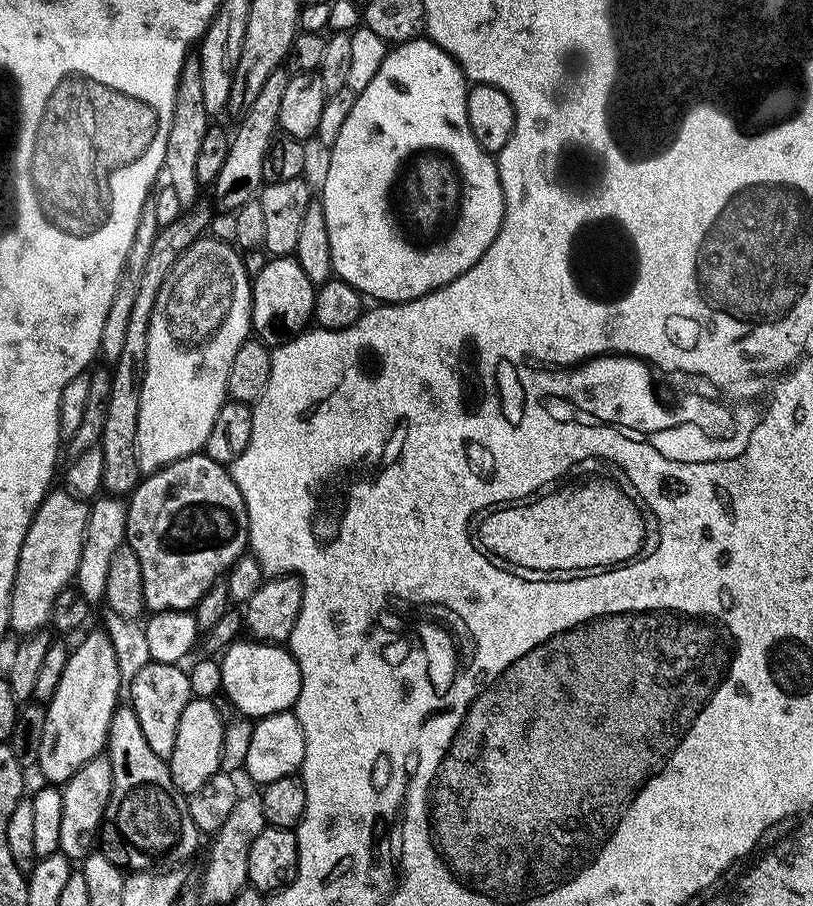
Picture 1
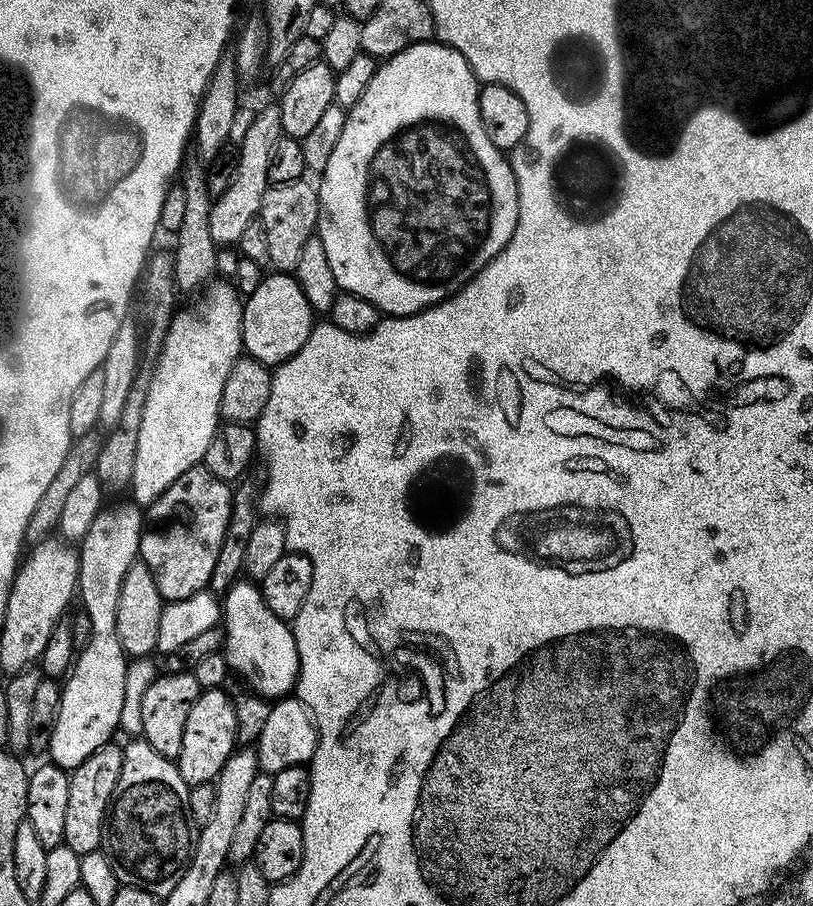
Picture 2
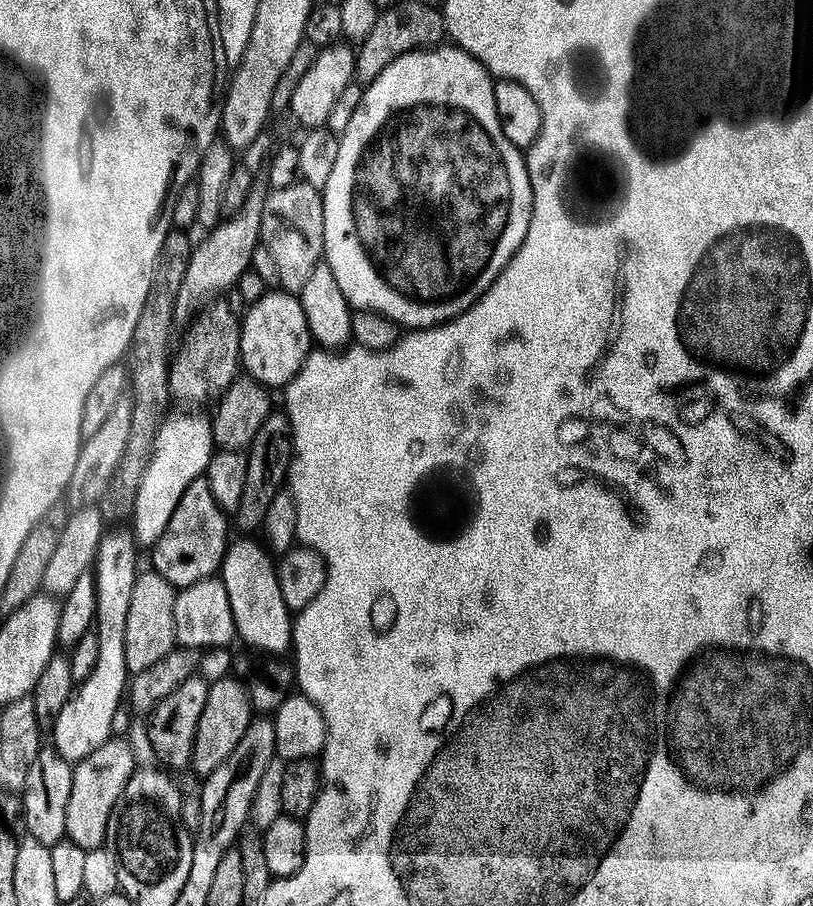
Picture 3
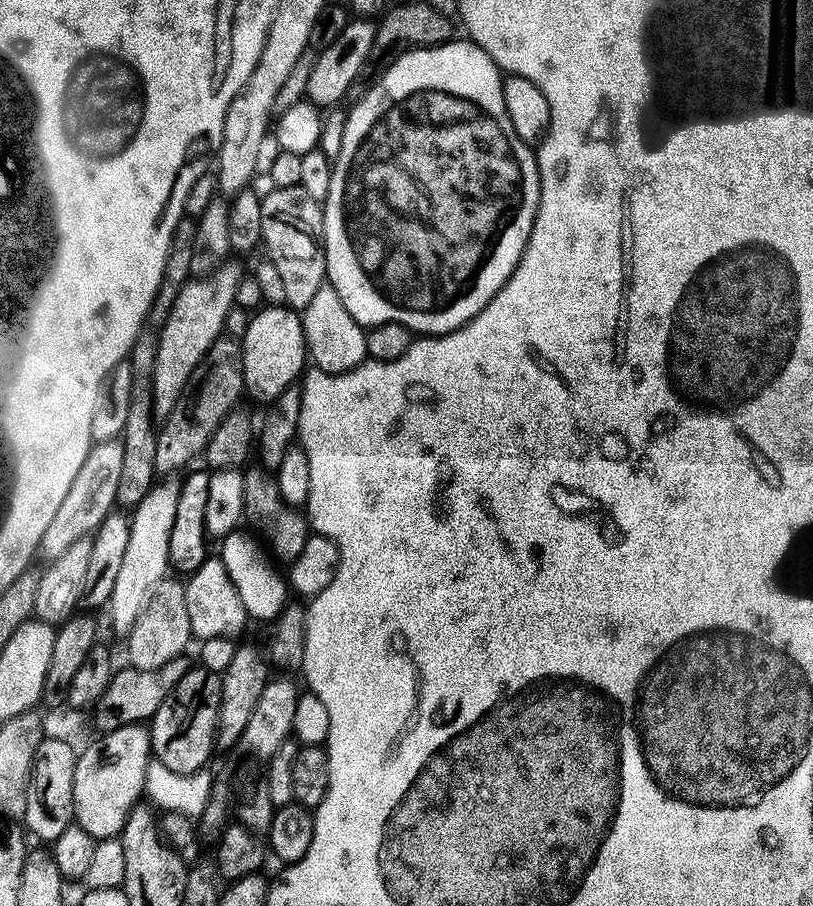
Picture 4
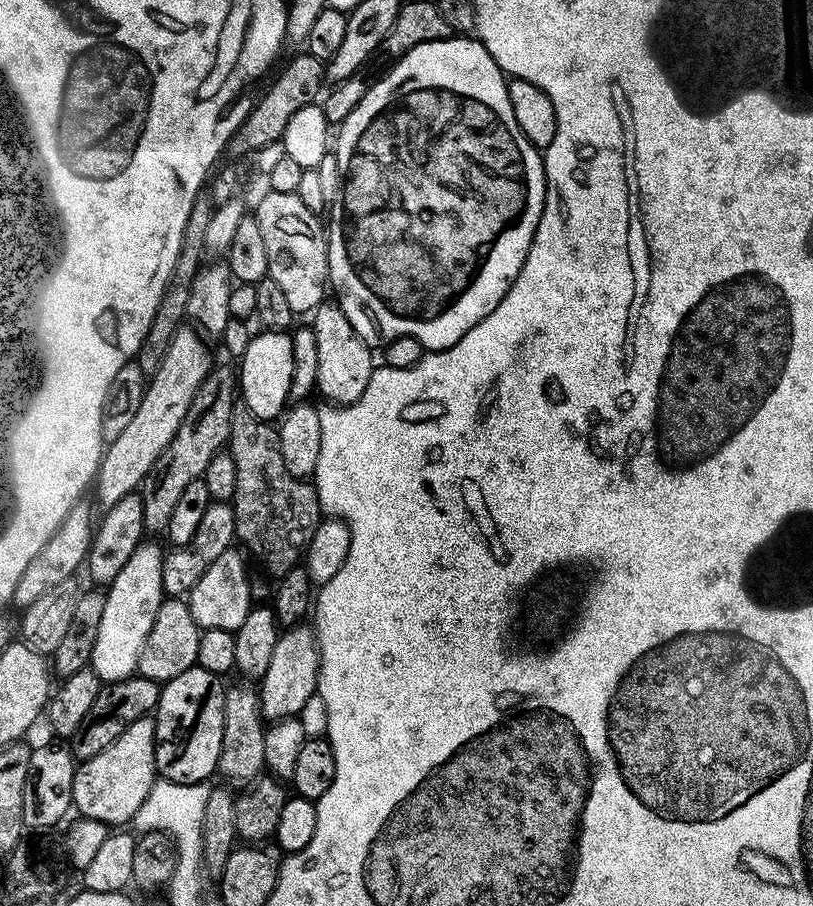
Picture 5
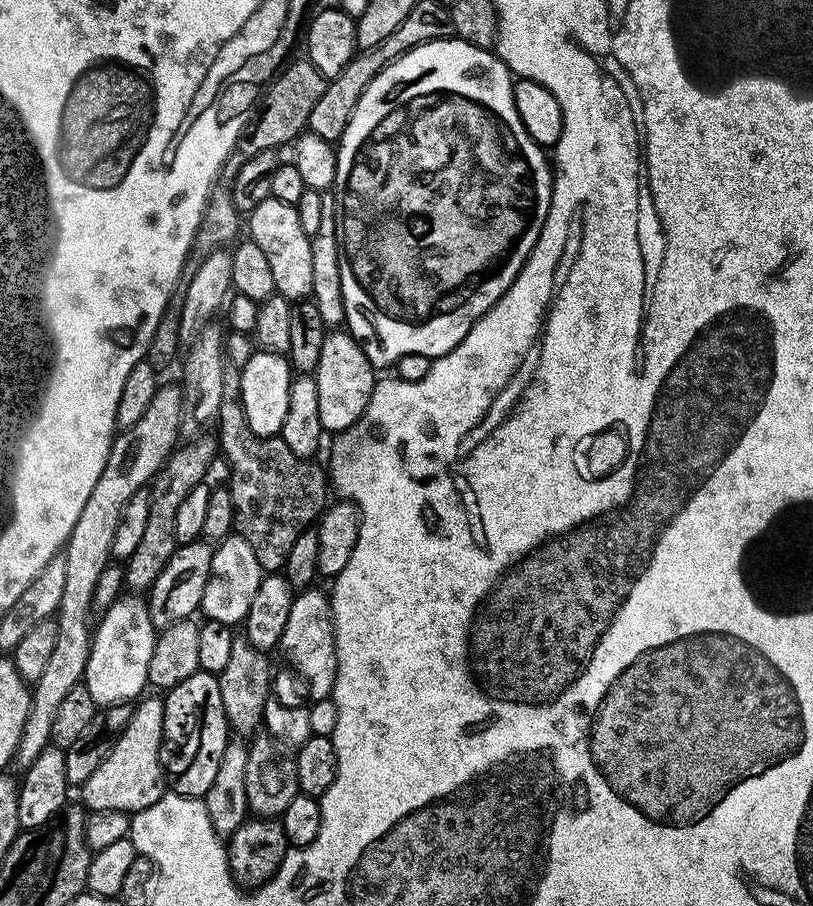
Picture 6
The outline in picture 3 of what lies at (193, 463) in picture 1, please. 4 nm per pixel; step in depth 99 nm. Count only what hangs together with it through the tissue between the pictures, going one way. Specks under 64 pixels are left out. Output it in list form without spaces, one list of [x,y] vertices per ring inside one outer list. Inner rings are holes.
[[[201,478],[186,486],[186,494],[174,506],[174,514],[170,514],[170,522],[166,522],[166,530],[151,545],[151,567],[162,578],[166,578],[179,590],[199,580],[207,580],[217,575],[224,562],[224,554],[230,543],[228,524],[224,521],[225,509],[214,498],[207,479]]]

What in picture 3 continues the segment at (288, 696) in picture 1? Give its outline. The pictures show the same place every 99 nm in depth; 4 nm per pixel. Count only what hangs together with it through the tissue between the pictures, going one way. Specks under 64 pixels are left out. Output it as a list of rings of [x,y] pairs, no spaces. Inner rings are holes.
[[[240,538],[229,543],[224,562],[218,569],[226,592],[230,594],[230,608],[234,614],[237,637],[252,648],[261,648],[264,654],[284,654],[292,646],[293,613],[282,600],[282,586],[278,584],[276,564],[269,549],[259,539]]]

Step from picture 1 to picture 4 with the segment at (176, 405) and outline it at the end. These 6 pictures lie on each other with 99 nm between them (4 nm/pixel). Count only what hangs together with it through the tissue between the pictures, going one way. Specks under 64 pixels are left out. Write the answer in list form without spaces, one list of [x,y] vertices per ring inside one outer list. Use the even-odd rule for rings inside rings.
[[[168,478],[165,484],[157,483],[148,491],[146,498],[131,513],[130,542],[126,545],[126,554],[122,558],[122,567],[114,582],[114,594],[110,601],[112,624],[121,630],[134,626],[138,614],[146,606],[159,584],[169,575],[168,551],[170,550],[170,530],[174,526],[174,514],[178,510],[180,484]]]

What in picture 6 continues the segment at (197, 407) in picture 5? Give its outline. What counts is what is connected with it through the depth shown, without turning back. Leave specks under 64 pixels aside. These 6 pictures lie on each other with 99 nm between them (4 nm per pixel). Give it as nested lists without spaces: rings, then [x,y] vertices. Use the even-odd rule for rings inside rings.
[[[203,434],[195,439],[181,443],[176,451],[168,457],[163,468],[156,473],[150,485],[150,515],[146,521],[146,531],[138,541],[138,550],[130,554],[124,570],[124,583],[129,589],[147,590],[152,583],[162,574],[162,568],[174,555],[178,541],[174,534],[174,521],[182,501],[194,486],[205,483],[204,475],[212,464],[212,459],[218,456],[218,440],[215,435]],[[132,587],[132,588],[130,588]]]

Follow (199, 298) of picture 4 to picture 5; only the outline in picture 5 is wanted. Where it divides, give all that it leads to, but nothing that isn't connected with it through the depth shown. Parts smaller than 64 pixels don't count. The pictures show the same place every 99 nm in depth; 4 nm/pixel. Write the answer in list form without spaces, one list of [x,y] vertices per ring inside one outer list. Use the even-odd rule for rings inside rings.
[[[180,326],[169,335],[163,345],[160,369],[153,376],[151,373],[138,414],[134,414],[133,420],[126,425],[126,432],[105,447],[94,481],[96,496],[105,509],[114,506],[118,498],[126,498],[126,494],[137,491],[148,479],[152,467],[166,446],[170,446],[174,434],[178,434],[178,426],[182,426],[182,418],[186,418],[186,410],[190,410],[190,402],[194,400],[198,386],[210,371],[205,337],[195,327],[189,327]]]

